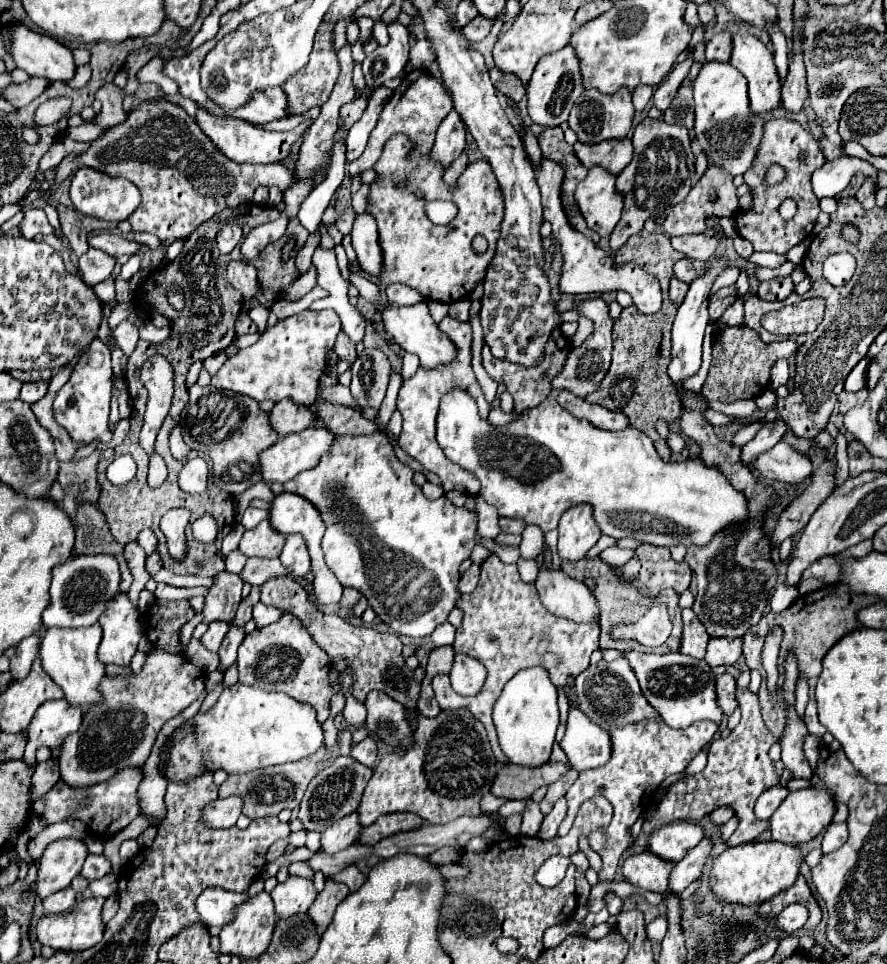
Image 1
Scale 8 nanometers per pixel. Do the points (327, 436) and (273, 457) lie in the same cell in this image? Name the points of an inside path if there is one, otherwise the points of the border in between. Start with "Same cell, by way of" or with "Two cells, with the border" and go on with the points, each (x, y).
Same cell, by way of (298, 451)

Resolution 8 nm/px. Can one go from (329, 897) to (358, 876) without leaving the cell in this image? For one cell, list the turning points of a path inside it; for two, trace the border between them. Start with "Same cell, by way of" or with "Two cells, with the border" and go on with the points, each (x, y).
Two cells, with the border (331, 876), (333, 878), (333, 881), (343, 882), (346, 886), (348, 886), (351, 892)

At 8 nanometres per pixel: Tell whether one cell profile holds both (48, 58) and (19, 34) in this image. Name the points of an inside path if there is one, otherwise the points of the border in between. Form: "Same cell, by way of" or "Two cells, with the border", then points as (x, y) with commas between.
Same cell, by way of (31, 52)

